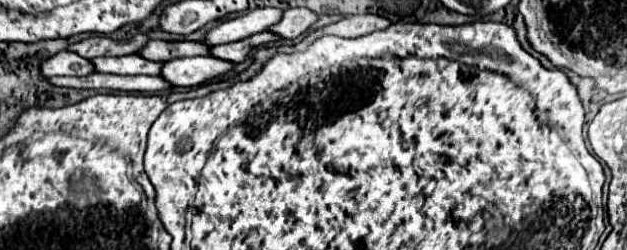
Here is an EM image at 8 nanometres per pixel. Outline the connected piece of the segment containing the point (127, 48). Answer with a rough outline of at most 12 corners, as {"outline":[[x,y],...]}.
{"outline":[[148,35],[126,41],[88,37],[68,47],[86,59],[140,53]]}

